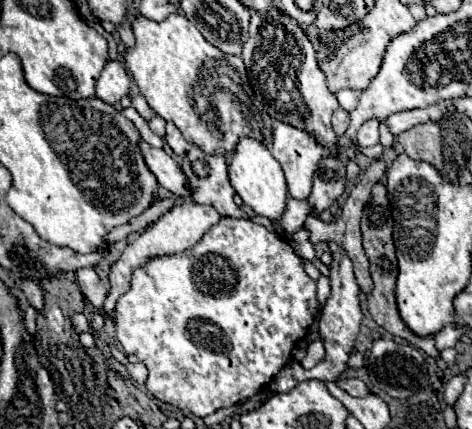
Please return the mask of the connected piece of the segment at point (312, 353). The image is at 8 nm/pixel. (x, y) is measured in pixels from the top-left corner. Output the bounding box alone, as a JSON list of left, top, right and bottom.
[300,340,326,370]

